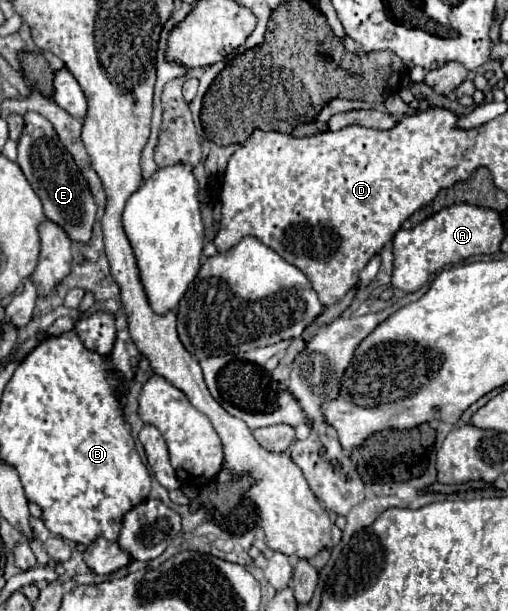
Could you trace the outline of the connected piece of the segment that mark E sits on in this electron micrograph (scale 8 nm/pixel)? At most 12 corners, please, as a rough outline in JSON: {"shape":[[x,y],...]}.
{"shape":[[25,115],[17,163],[47,219],[87,245],[97,203],[53,125]]}

